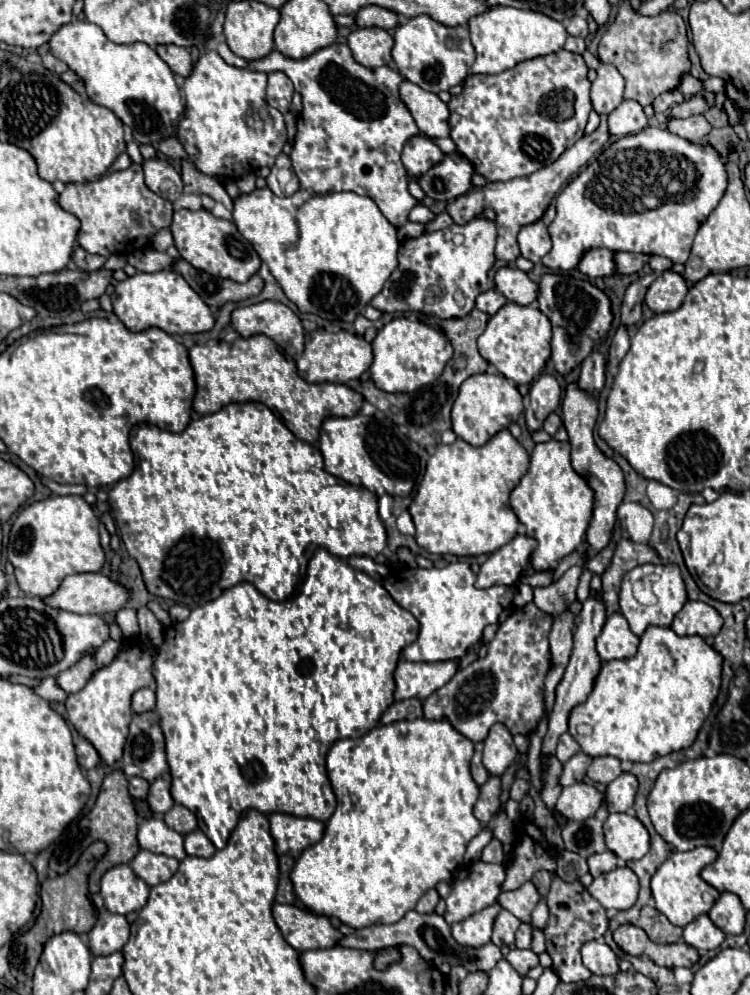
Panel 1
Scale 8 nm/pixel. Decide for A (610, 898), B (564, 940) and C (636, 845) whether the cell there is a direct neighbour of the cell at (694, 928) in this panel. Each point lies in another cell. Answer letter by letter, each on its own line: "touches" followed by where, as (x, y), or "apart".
A: apart
B: apart
C: apart

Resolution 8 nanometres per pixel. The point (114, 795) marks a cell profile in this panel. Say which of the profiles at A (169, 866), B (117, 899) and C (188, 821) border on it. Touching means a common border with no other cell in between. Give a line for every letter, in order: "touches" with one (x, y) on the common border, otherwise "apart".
A: touches (134, 856)
B: touches (120, 864)
C: apart

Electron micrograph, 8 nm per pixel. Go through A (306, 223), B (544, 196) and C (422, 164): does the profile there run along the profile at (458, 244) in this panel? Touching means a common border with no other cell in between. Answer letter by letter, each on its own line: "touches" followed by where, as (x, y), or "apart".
A: touches (389, 275)
B: touches (495, 241)
C: apart

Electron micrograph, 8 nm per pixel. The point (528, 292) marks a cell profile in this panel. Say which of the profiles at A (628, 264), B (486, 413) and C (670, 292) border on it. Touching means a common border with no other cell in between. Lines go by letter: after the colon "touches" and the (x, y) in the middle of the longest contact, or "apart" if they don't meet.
A: apart
B: apart
C: apart

